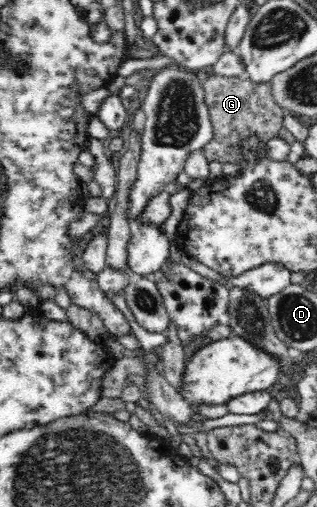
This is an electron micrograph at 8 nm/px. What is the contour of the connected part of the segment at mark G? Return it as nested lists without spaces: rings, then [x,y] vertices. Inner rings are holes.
[[[205,72],[202,78],[205,103],[209,105],[209,116],[213,123],[213,140],[205,144],[202,150],[210,162],[231,162],[243,164],[247,155],[241,153],[243,140],[254,136],[258,140],[258,149],[252,158],[261,160],[267,148],[267,142],[277,138],[283,128],[283,120],[288,114],[275,101],[271,92],[270,81],[255,82],[248,76],[225,76]]]

